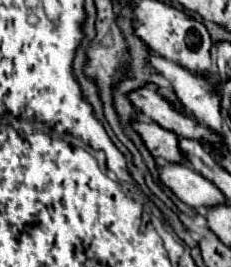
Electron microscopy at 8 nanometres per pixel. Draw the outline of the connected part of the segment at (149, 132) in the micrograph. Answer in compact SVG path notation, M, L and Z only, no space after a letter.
M132 120L132 128L140 134L144 146L156 160L184 162L184 156L178 148L178 136L174 132L168 132L162 126L144 120Z

